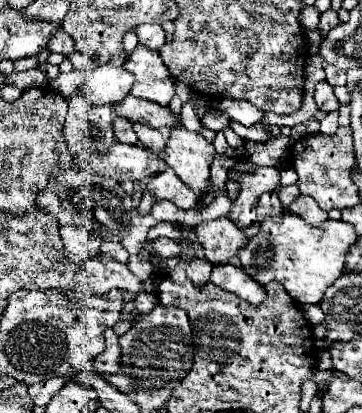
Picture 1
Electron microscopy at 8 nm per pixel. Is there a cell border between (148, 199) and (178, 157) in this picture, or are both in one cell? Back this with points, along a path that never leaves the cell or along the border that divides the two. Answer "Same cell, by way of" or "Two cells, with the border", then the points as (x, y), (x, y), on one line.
Two cells, with the border (169, 166), (201, 198)

